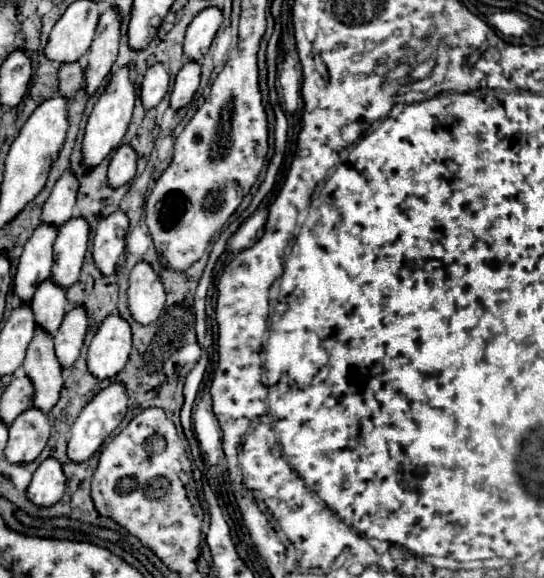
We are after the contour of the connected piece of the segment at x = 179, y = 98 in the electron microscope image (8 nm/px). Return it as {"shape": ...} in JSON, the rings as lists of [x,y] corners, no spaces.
{"shape":[[[198,62],[196,64],[186,64],[178,72],[178,76],[174,80],[174,90],[170,94],[170,108],[174,112],[184,108],[192,100],[196,88],[198,88],[198,82],[200,82],[200,64]]]}

